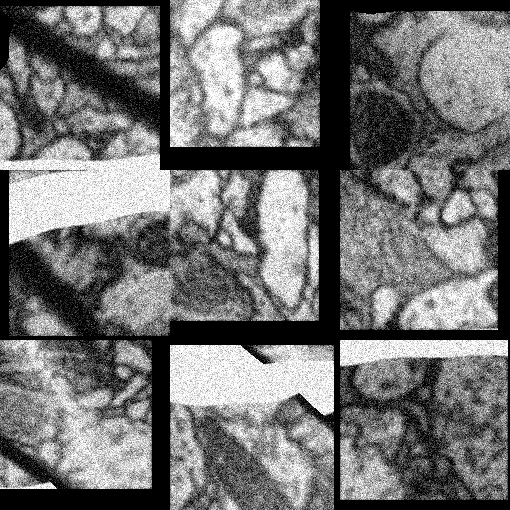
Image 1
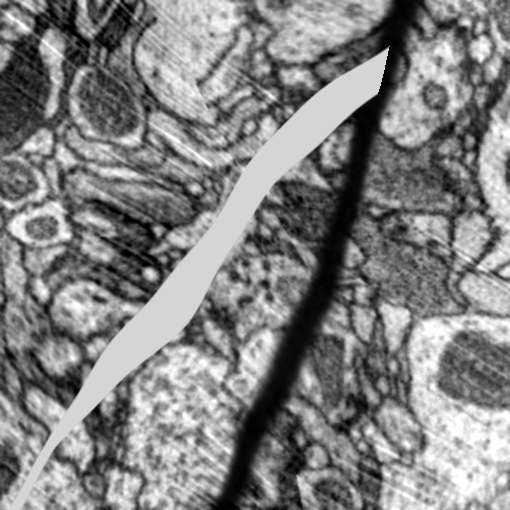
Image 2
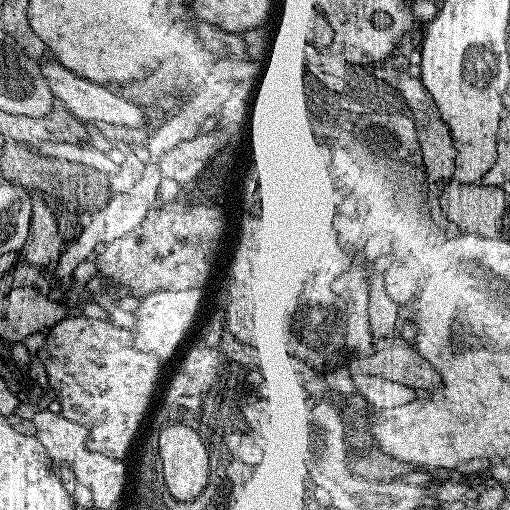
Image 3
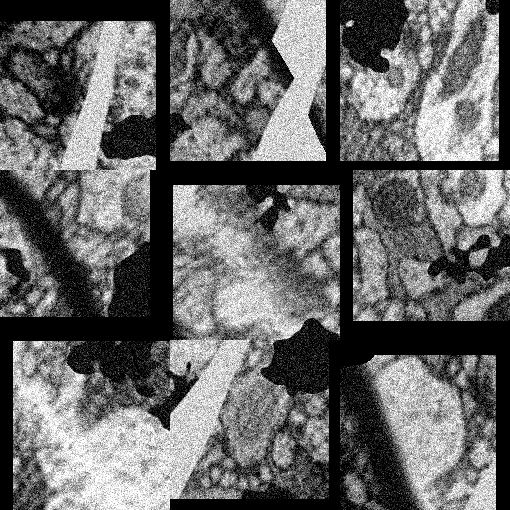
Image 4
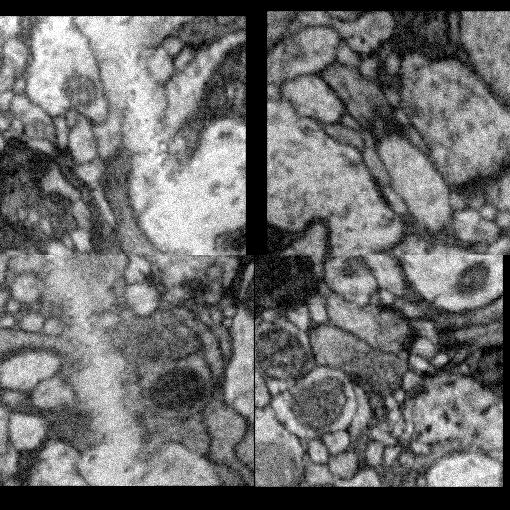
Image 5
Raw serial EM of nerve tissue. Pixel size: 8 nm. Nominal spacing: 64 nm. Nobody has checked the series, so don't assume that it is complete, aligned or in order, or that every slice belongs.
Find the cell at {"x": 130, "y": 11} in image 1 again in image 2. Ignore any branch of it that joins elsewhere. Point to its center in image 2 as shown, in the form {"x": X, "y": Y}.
{"x": 186, "y": 146}

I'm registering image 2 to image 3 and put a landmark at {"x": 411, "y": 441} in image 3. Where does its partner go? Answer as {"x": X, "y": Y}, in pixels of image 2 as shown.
{"x": 389, "y": 503}

